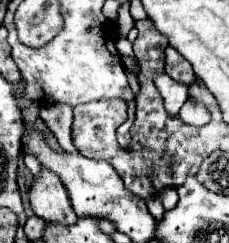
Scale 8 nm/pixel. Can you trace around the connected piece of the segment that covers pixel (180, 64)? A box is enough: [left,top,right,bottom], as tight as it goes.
[165,45,195,85]

